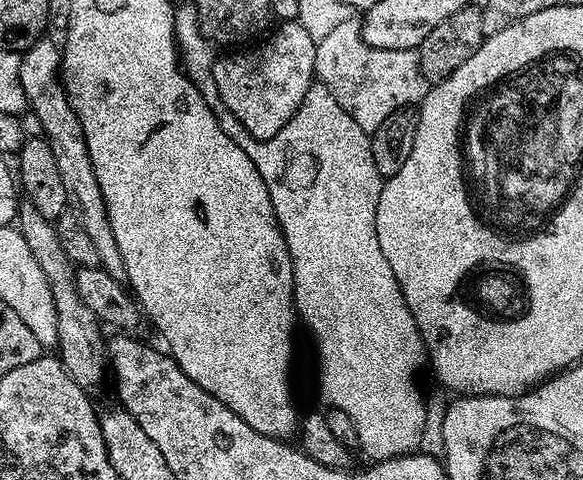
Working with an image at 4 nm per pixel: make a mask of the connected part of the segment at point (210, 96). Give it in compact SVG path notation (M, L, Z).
M184 17L176 20L176 50L180 66L184 68L185 75L196 86L198 93L202 93L206 105L210 105L210 109L219 117L222 133L226 133L226 137L230 137L236 142L246 153L246 157L249 158L251 169L262 173L262 181L266 181L266 189L270 193L270 201L274 205L276 220L282 229L288 252L292 258L292 272L294 273L292 297L296 313L302 320L303 326L304 323L308 326L308 331L312 334L313 341L316 342L316 355L320 358L321 397L325 399L325 404L328 407L340 407L350 416L350 421L354 421L354 429L358 429L359 450L361 452L365 451L370 457L369 460L379 461L382 459L393 459L399 455L413 454L419 448L416 446L424 439L424 426L428 423L428 411L424 408L424 395L420 392L419 385L415 383L416 370L419 369L420 362L422 364L425 362L426 352L424 350L424 342L420 336L420 328L406 305L402 289L394 277L394 269L390 269L390 261L386 261L386 257L378 245L376 214L378 213L378 197L380 196L382 177L378 173L378 165L374 165L374 153L372 152L370 135L364 132L362 126L358 125L358 122L354 121L350 113L338 103L338 98L334 97L334 93L331 92L327 85L314 81L310 85L302 105L298 105L294 117L290 117L290 121L286 121L286 125L282 125L282 129L278 129L278 133L274 138L255 139L250 133L246 133L242 121L238 121L238 117L234 117L234 113L230 113L230 109L226 109L226 105L218 93L218 85L214 81L214 65L218 58L218 51L215 51L217 48L214 46L213 40L207 39L198 25L191 26L188 27Z

